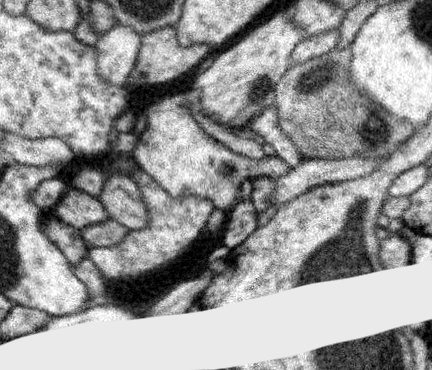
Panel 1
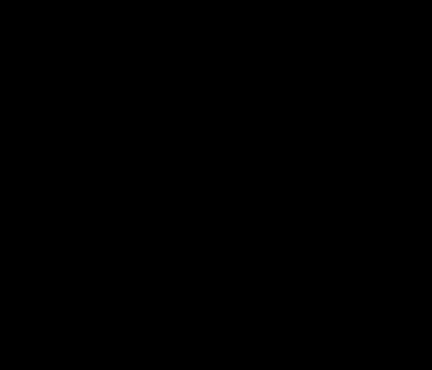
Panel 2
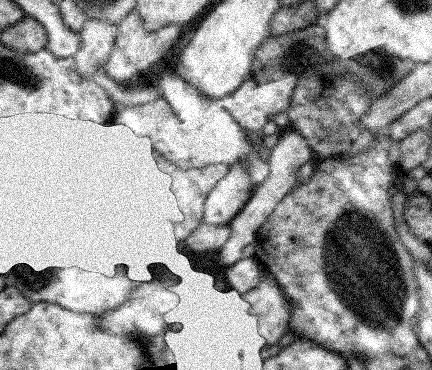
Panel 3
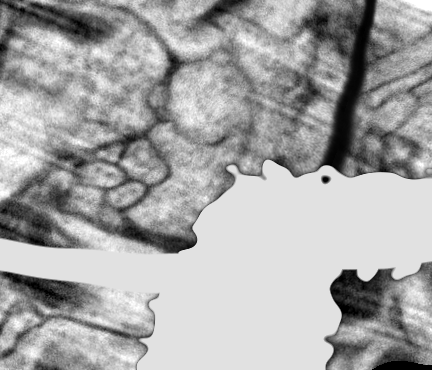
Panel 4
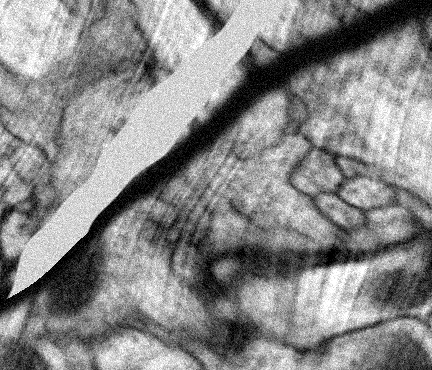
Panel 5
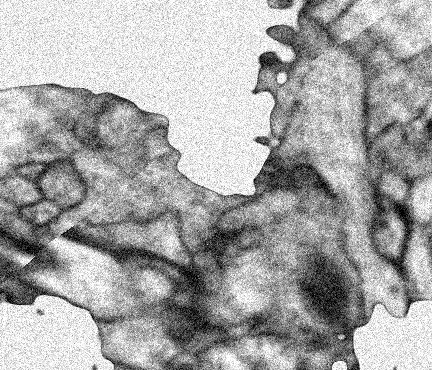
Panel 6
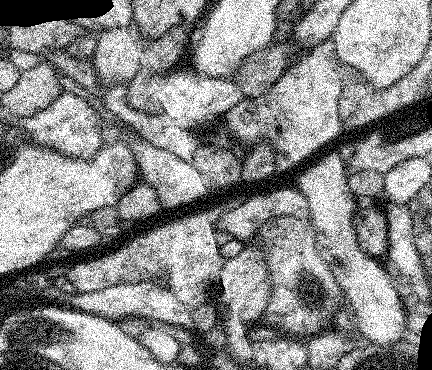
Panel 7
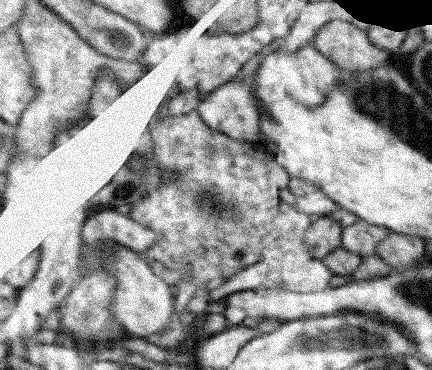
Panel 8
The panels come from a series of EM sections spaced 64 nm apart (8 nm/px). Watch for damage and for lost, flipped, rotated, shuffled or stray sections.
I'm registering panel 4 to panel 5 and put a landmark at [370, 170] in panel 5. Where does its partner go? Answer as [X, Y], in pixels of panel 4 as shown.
[92, 155]

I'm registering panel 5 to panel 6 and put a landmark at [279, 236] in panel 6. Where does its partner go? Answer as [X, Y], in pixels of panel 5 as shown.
[118, 228]

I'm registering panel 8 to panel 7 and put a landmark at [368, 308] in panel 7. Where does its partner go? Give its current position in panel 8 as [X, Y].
[29, 330]

